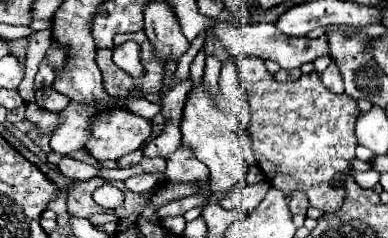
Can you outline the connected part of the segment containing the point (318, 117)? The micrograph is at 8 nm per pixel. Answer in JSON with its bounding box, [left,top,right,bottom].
[238,55,360,213]

